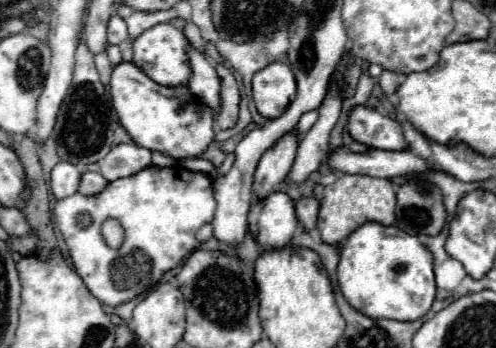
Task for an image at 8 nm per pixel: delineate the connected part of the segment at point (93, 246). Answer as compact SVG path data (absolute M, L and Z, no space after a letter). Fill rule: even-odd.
M147 166L139 170L139 174L109 182L99 196L75 192L73 196L57 200L53 208L55 224L67 242L77 274L91 294L109 306L123 304L153 288L167 270L175 268L199 248L195 232L211 222L213 212L215 198L209 174L191 172L181 166ZM79 212L87 212L93 218L93 224L85 230L77 228L75 218ZM109 218L115 218L125 230L125 240L119 248L109 248L101 236L101 224Z

